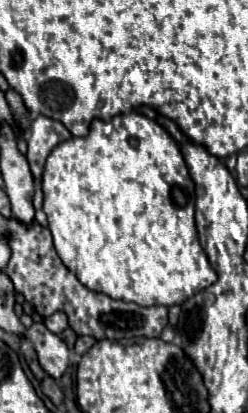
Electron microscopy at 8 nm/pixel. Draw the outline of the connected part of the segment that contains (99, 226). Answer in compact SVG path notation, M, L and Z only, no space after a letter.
M128 113L128 115L116 115L110 121L94 119L90 125L88 135L84 137L72 137L68 141L62 141L52 149L52 153L46 159L44 173L42 173L42 191L44 191L44 213L48 215L48 229L54 237L54 247L64 261L64 265L78 275L78 281L86 285L92 291L106 293L112 299L120 301L132 301L144 307L150 305L180 305L194 293L210 287L216 281L216 271L212 269L204 249L200 247L198 233L196 233L196 223L194 223L194 203L196 203L196 185L190 177L190 171L186 167L184 155L180 151L180 145L170 137L170 133L158 125L156 121L148 119L142 113Z

